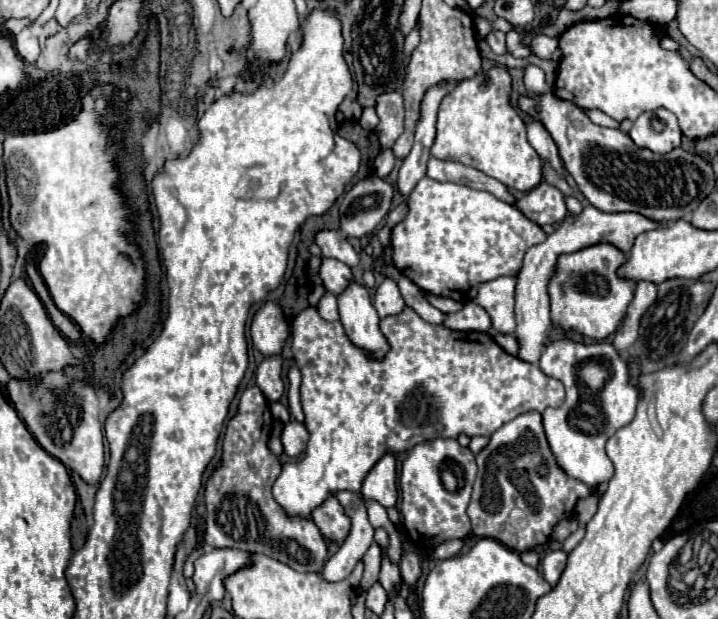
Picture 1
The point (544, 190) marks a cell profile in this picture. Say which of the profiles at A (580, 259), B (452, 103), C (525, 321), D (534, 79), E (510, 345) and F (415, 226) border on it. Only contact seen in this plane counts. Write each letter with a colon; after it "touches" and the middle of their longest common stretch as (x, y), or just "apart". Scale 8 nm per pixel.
A: apart
B: touches (531, 190)
C: touches (563, 220)
D: apart
E: apart
F: touches (526, 216)

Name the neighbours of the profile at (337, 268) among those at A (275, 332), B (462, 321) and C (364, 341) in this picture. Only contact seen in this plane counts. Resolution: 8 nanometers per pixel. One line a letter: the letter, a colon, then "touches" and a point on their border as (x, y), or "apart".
A: apart
B: apart
C: touches (344, 287)

